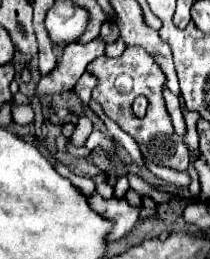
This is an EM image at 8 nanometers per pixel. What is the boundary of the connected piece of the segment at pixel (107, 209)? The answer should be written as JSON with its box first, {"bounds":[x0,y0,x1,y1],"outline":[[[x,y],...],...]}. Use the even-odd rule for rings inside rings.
{"bounds":[88,194,140,242],"outline":[[[90,194],[88,196],[88,202],[92,206],[94,212],[102,214],[104,218],[112,220],[114,226],[112,230],[108,232],[108,238],[106,242],[114,242],[114,240],[120,240],[122,236],[126,236],[132,226],[138,222],[138,214],[140,214],[140,208],[134,208],[130,206],[126,200],[116,200],[116,198],[110,198],[110,200],[104,200],[100,194]]]}

